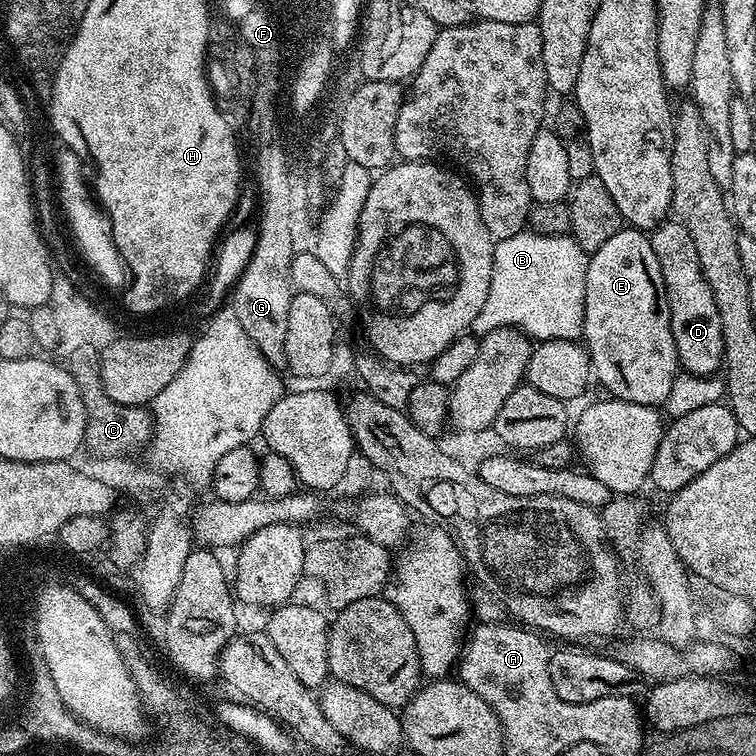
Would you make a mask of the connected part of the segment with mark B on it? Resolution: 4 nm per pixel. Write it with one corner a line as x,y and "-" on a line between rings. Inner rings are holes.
531,230
495,241
494,266
486,306
478,310
471,331
477,337
490,330
519,328
533,341
575,340
584,335
586,270
589,253
567,236
543,236

